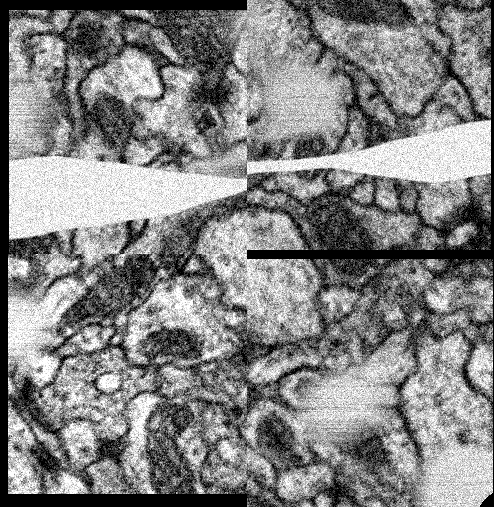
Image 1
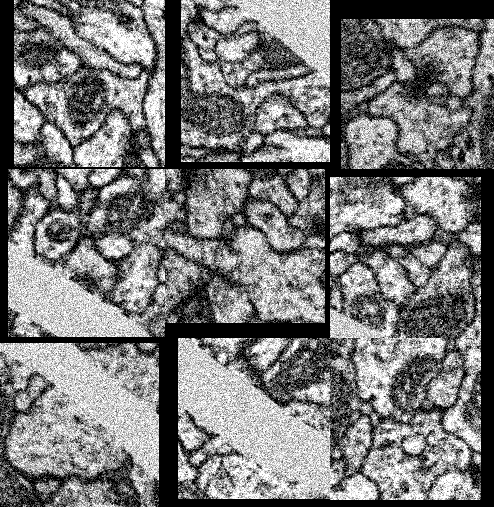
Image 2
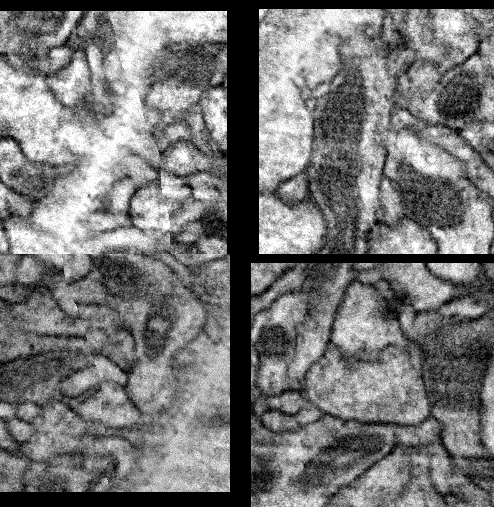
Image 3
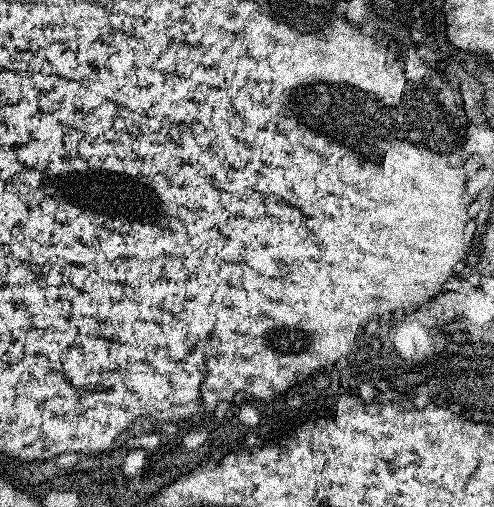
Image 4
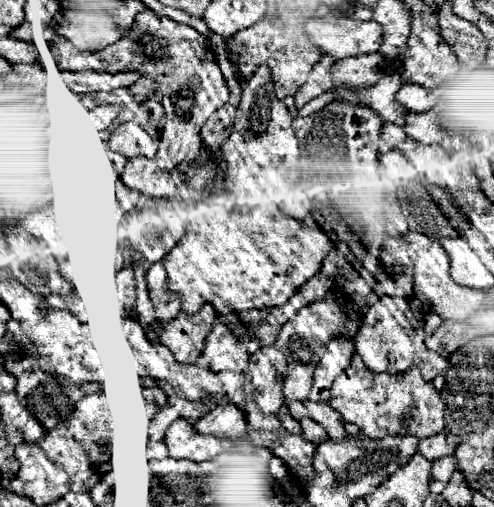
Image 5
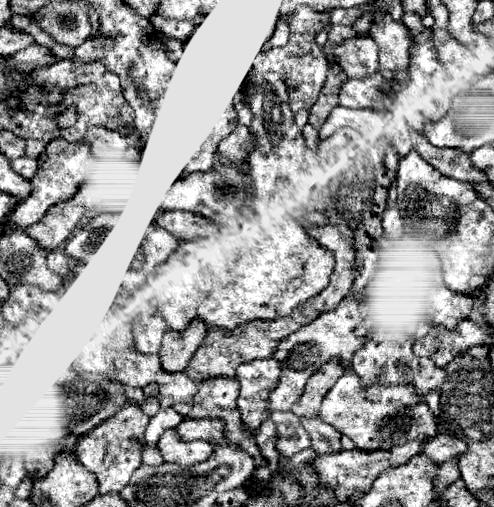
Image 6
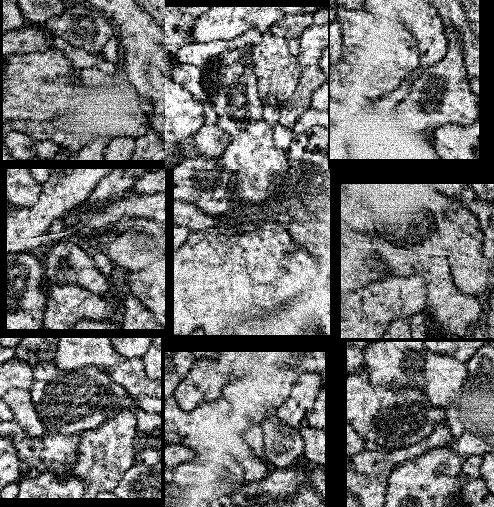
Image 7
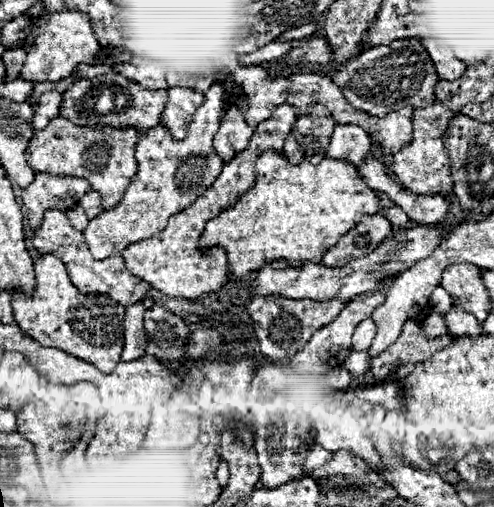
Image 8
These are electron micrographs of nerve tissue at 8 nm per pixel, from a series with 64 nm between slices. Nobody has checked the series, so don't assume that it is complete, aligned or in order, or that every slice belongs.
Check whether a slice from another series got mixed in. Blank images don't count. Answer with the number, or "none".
4

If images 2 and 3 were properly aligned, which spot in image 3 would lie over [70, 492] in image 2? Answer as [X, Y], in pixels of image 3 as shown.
[271, 179]

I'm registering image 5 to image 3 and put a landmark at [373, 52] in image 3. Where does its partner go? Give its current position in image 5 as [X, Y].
[366, 69]

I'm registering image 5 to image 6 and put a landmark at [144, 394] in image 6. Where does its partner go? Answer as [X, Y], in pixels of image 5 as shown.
[152, 388]

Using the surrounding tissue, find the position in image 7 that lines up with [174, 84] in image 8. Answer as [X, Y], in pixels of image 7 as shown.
[298, 436]

